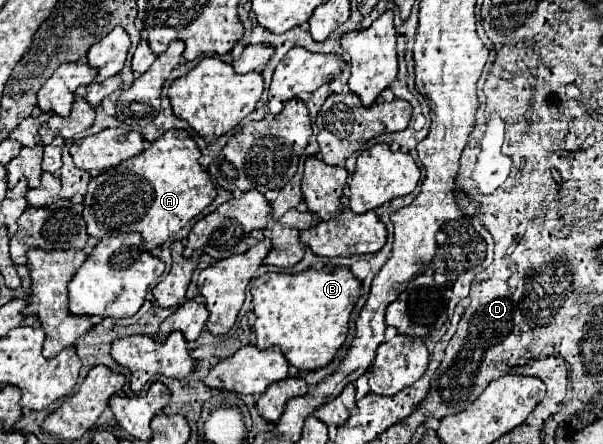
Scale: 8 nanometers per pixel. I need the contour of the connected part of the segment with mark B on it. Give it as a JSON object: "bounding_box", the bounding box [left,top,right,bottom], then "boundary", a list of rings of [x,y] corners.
{"bounding_box":[254,268,360,370],"boundary":[[[308,268],[298,274],[268,272],[254,280],[254,332],[256,346],[270,348],[278,346],[286,360],[298,370],[324,368],[346,342],[350,314],[360,298],[360,280],[350,268]]]}

